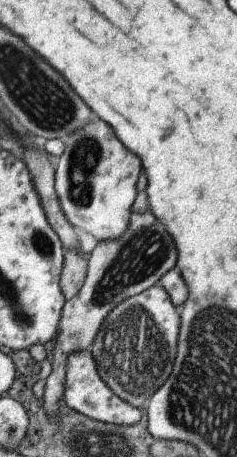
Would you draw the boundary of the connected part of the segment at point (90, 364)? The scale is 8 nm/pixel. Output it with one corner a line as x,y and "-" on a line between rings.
81,350
81,352
73,352
67,358
67,366
65,366
65,390
63,391
63,399
77,412
93,418
93,420
101,422
109,422
109,424
119,424
131,426
140,422
142,411
135,406
131,406
122,398
115,394
107,383
99,376
95,361
90,350

